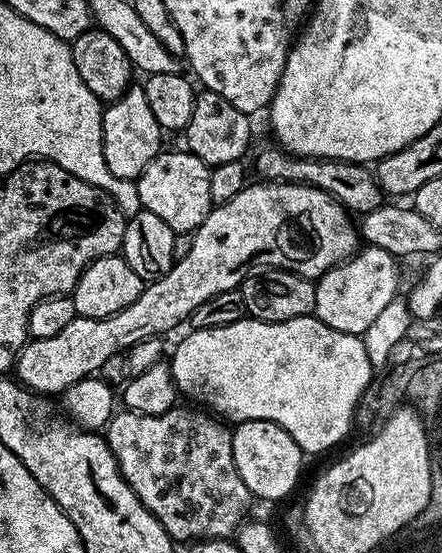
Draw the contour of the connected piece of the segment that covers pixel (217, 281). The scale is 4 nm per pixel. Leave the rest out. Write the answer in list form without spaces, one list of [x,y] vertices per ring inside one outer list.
[[[266,181],[254,185],[248,183],[232,199],[223,205],[214,205],[208,219],[195,229],[192,248],[188,255],[177,258],[174,265],[159,281],[151,281],[143,288],[136,303],[128,303],[124,311],[116,311],[116,315],[107,317],[75,316],[72,323],[64,327],[64,331],[56,331],[56,335],[35,337],[27,340],[26,345],[18,352],[16,362],[17,380],[35,395],[50,395],[46,393],[65,394],[76,383],[86,377],[93,377],[114,356],[125,354],[134,344],[147,340],[149,337],[162,337],[169,329],[178,324],[189,322],[192,311],[200,307],[212,295],[220,295],[220,291],[232,291],[241,286],[242,280],[249,277],[252,271],[263,267],[272,269],[287,269],[301,277],[317,279],[322,277],[332,267],[354,256],[360,248],[360,229],[354,225],[351,214],[332,195],[320,191],[311,185],[297,185],[291,181]]]

